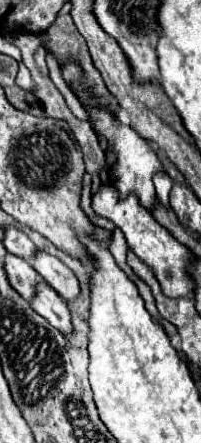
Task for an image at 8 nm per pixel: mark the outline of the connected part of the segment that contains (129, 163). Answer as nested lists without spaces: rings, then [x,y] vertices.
[[[85,108],[85,110],[89,112],[89,116],[91,116],[93,124],[95,124],[95,130],[101,132],[101,134],[107,138],[109,150],[113,150],[113,152],[117,154],[117,164],[115,164],[115,168],[113,168],[113,170],[117,172],[117,180],[115,180],[113,184],[117,186],[119,194],[121,194],[121,196],[127,196],[127,194],[135,192],[137,198],[139,198],[139,202],[141,202],[145,208],[151,208],[153,202],[155,202],[155,186],[153,186],[153,180],[151,180],[151,178],[153,178],[155,172],[163,170],[163,166],[161,166],[157,154],[149,150],[147,142],[145,142],[131,126],[121,124],[121,122],[119,122],[117,118],[113,118],[111,112],[107,112],[105,108],[93,108],[93,110]]]

